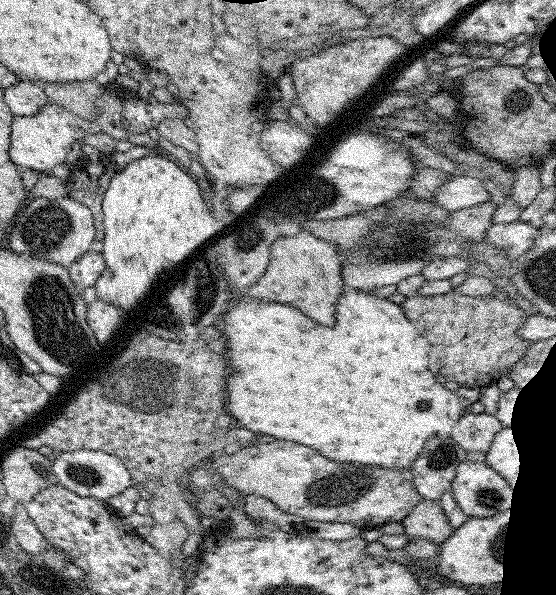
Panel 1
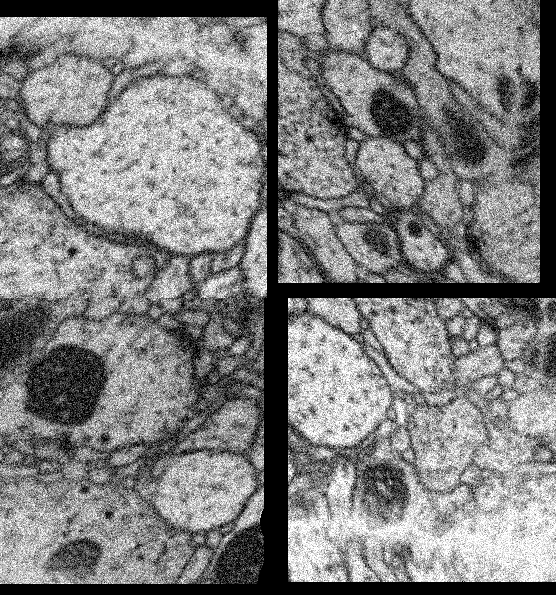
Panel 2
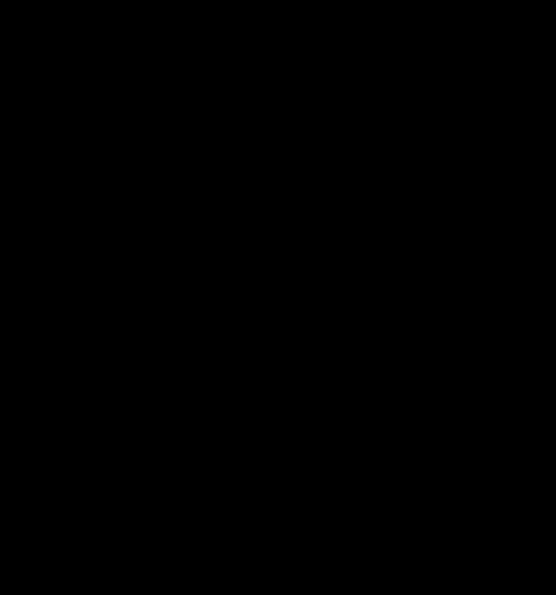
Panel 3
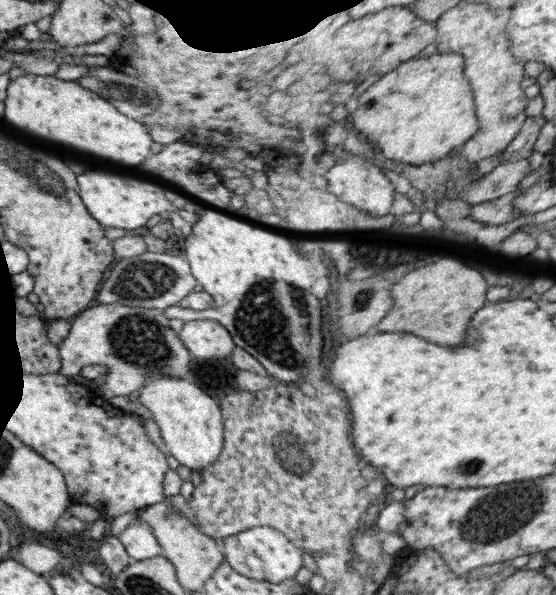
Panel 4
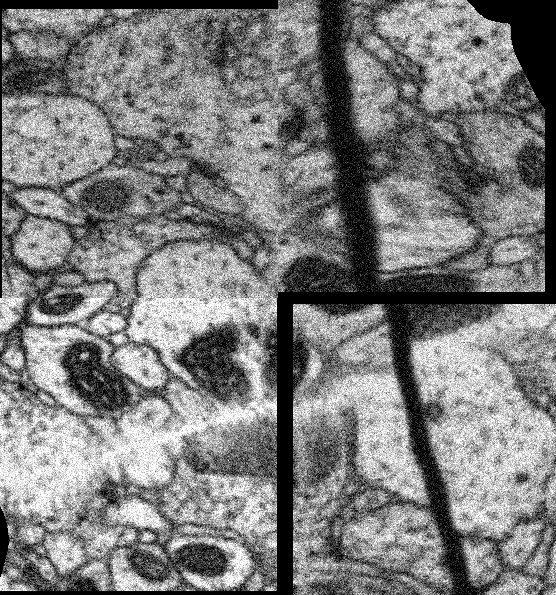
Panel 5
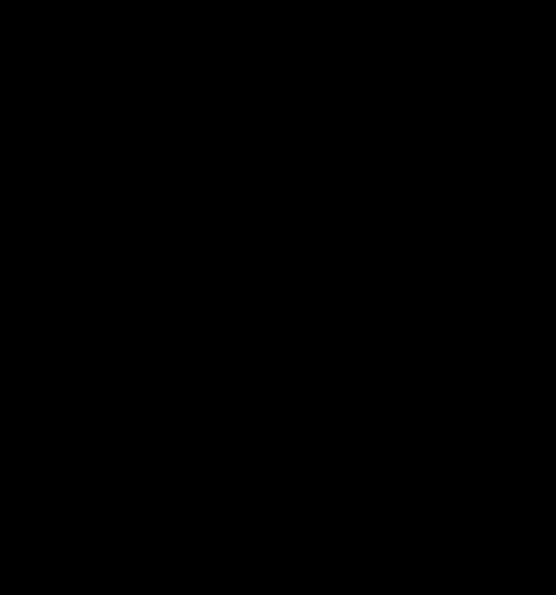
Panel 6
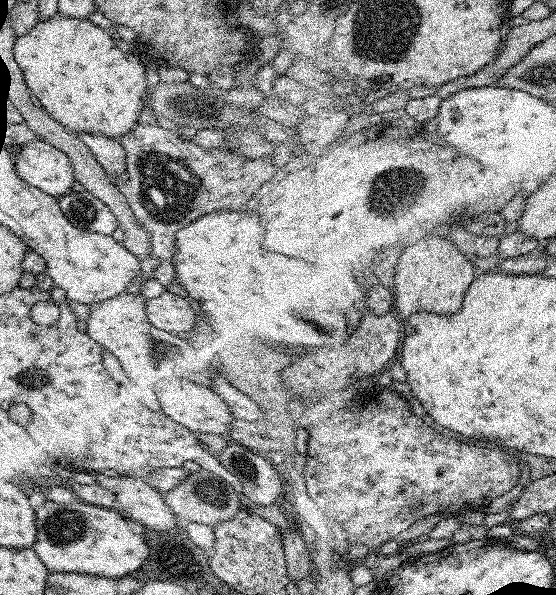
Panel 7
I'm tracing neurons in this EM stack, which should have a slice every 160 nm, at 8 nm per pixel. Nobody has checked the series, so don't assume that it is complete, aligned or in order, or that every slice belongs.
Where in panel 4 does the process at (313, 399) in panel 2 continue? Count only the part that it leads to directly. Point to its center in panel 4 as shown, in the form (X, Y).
(72, 136)

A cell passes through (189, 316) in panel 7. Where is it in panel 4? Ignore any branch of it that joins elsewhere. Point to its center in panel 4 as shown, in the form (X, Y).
(205, 339)

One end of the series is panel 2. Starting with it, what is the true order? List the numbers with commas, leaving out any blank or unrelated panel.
2, 7, 5, 1, 4

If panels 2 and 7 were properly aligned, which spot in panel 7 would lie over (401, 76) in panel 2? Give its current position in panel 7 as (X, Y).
(181, 343)

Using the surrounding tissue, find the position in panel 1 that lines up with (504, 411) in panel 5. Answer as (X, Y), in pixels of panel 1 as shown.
(422, 379)

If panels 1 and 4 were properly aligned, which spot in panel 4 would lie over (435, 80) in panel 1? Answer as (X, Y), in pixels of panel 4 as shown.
(533, 133)

